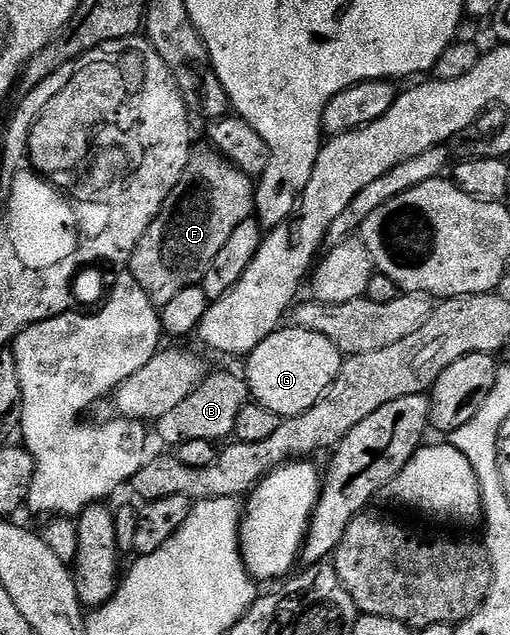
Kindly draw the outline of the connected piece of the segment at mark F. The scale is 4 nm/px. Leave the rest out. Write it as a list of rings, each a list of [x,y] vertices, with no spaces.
[[[211,154],[212,156],[193,155],[188,161],[186,170],[174,186],[172,193],[166,198],[162,210],[150,222],[146,234],[138,241],[130,259],[130,271],[142,286],[142,290],[148,295],[152,304],[162,306],[170,302],[170,298],[186,290],[195,288],[203,281],[206,270],[210,270],[210,262],[214,262],[218,250],[226,246],[226,241],[242,222],[246,222],[254,212],[254,180],[253,177],[245,175],[239,168],[229,164],[223,156]]]

